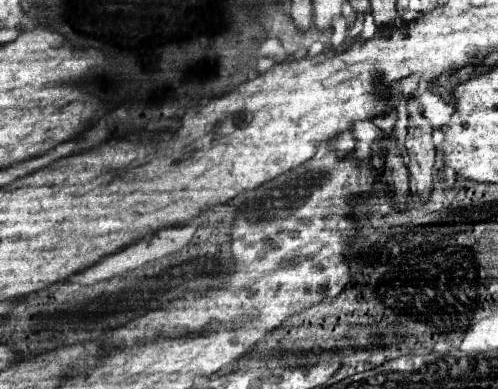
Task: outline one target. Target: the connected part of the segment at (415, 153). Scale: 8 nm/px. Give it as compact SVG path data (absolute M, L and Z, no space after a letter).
M410 98L406 102L406 110L410 114L406 136L406 148L410 156L408 170L412 174L414 190L422 198L428 198L430 190L434 188L434 170L436 170L436 146L432 144L432 126L420 116L416 98Z

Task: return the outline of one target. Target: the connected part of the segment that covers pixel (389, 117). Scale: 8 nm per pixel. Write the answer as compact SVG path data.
M390 112L390 114L378 116L378 118L374 120L374 124L376 124L378 128L382 128L386 134L390 134L392 128L394 128L394 120L396 120L396 112Z

